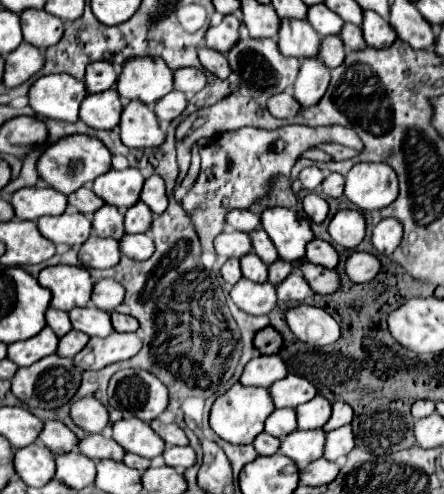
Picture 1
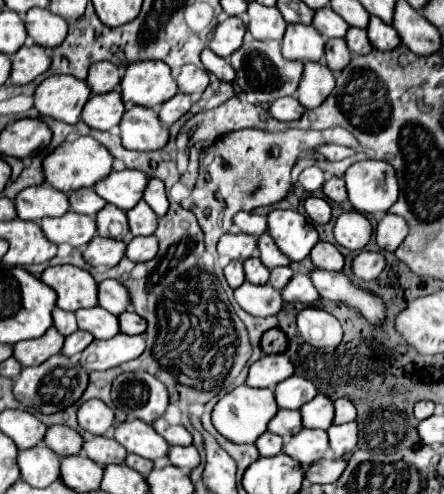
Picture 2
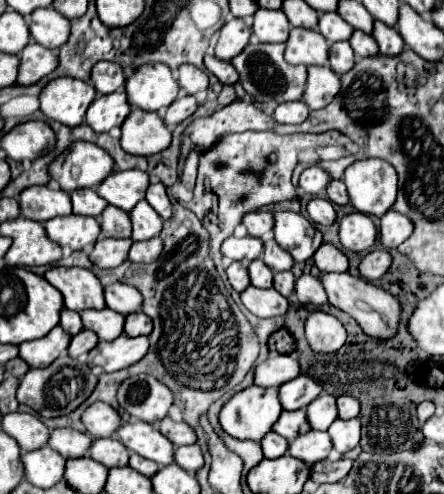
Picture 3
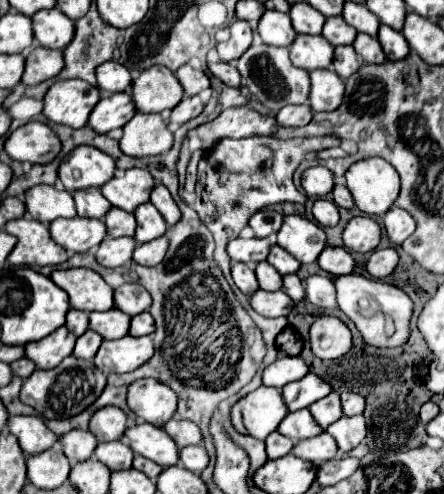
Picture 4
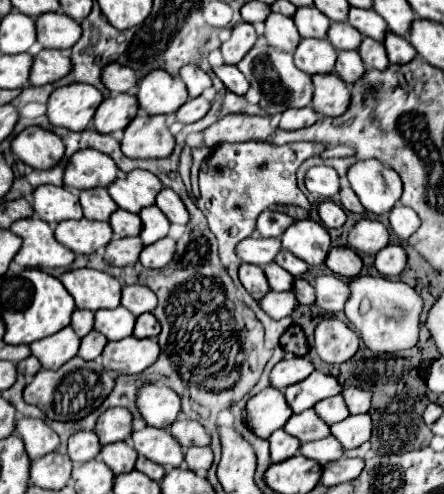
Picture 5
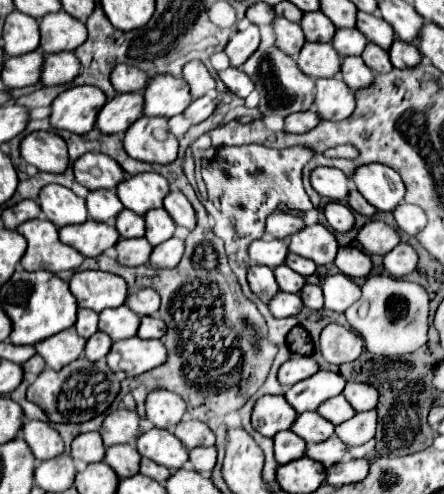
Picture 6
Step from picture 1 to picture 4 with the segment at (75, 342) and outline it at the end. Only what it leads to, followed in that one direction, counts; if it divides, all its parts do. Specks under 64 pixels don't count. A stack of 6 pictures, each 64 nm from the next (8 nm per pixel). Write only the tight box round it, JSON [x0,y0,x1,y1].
[72,330,102,360]

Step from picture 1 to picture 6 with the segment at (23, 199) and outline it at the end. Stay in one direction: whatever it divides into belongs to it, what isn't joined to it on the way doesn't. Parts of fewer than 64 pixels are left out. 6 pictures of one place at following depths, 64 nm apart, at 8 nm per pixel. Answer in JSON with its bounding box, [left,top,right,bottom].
[38,184,88,228]

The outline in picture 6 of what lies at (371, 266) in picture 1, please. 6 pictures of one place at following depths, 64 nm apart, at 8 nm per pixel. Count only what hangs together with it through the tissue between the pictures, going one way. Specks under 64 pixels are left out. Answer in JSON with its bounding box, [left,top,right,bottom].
[382,244,418,278]

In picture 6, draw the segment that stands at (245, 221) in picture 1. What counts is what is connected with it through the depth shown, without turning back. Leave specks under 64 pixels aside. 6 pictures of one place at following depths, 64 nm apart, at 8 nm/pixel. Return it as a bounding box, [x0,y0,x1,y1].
[264,212,304,238]

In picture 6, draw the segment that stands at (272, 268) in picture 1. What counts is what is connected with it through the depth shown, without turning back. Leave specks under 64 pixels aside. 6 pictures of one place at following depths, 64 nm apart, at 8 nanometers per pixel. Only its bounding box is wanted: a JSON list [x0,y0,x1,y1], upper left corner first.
[298,284,324,310]

